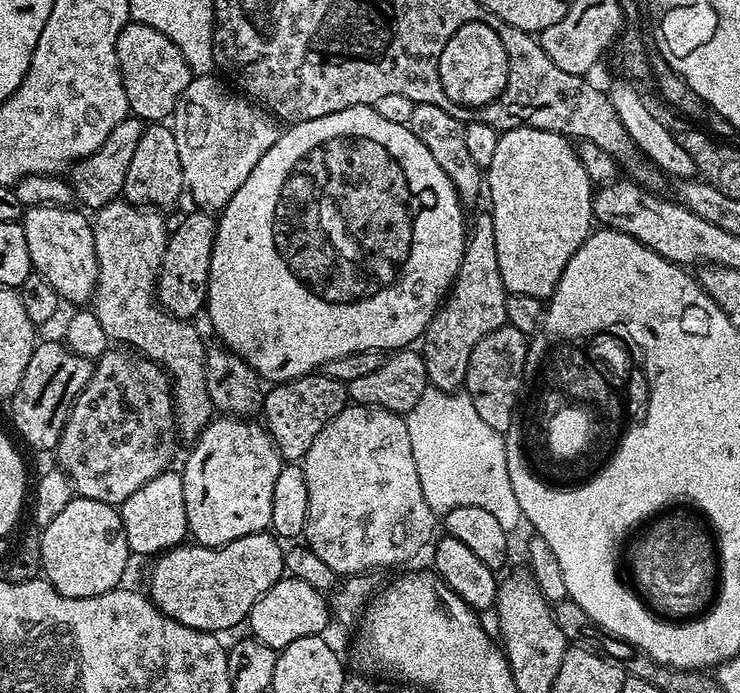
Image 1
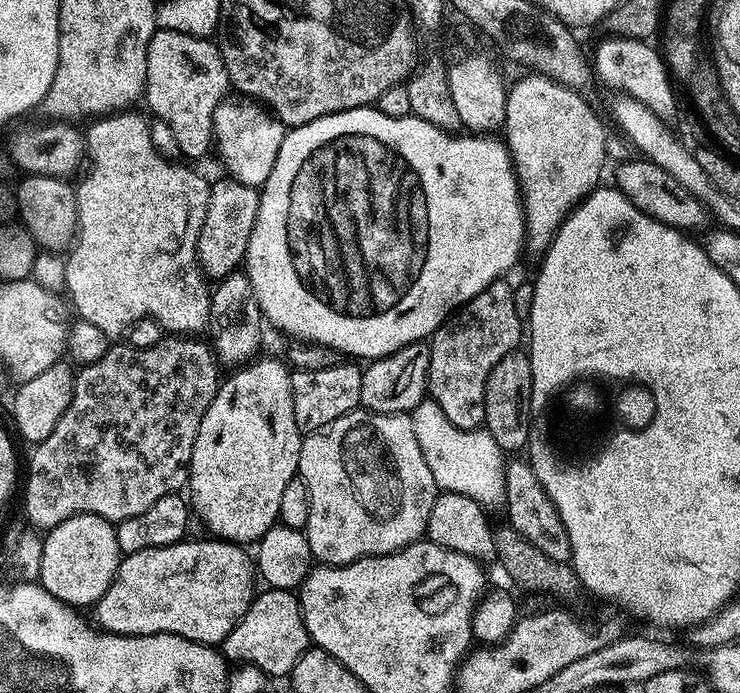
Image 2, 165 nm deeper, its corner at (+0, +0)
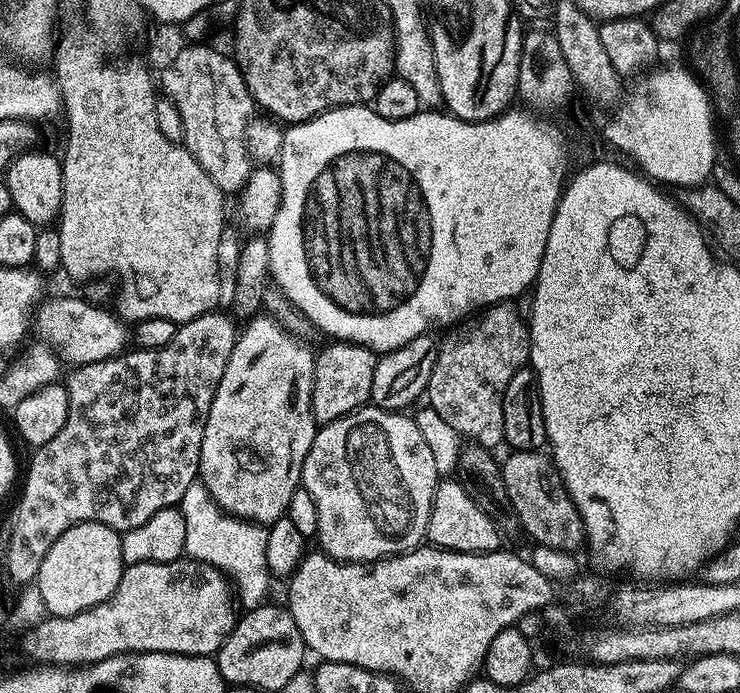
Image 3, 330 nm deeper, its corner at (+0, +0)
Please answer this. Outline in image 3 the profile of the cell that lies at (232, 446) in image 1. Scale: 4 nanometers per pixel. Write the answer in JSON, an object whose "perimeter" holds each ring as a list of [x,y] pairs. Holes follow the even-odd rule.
{"perimeter":[[[257,314],[251,319],[247,321],[248,324],[239,329],[236,345],[234,346],[234,350],[230,354],[230,358],[226,362],[226,370],[222,374],[222,382],[218,382],[218,390],[214,394],[214,402],[210,406],[210,414],[206,418],[206,430],[202,434],[202,450],[200,451],[200,474],[199,479],[203,481],[205,487],[209,490],[209,493],[216,500],[216,503],[221,506],[221,508],[228,512],[232,513],[234,516],[241,517],[243,520],[251,520],[257,524],[271,526],[275,523],[277,519],[283,517],[285,513],[288,511],[288,507],[290,506],[290,497],[294,495],[294,490],[296,488],[301,487],[302,481],[300,475],[302,474],[302,470],[304,469],[304,463],[306,462],[306,454],[310,454],[310,446],[314,442],[314,438],[316,437],[316,429],[318,427],[316,419],[314,418],[314,414],[312,413],[312,383],[314,382],[314,366],[316,365],[316,357],[314,355],[313,349],[308,349],[309,345],[305,343],[305,341],[301,340],[299,336],[291,333],[288,329],[284,328],[280,325],[280,323],[276,320],[273,320],[271,316],[267,314]]]}

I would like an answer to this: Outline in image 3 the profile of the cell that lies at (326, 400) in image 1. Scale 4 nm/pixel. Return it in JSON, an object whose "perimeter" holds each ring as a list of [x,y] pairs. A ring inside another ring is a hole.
{"perimeter":[[[328,342],[321,352],[315,353],[314,382],[312,383],[312,413],[317,425],[329,424],[356,409],[365,407],[372,399],[374,370],[377,353],[364,344],[351,342]]]}

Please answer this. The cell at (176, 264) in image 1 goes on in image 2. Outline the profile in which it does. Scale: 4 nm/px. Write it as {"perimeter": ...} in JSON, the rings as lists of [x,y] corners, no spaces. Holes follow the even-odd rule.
{"perimeter":[[[223,178],[212,180],[208,189],[206,218],[196,243],[196,259],[207,279],[219,282],[243,265],[248,249],[250,230],[254,228],[254,218],[258,212],[260,193],[255,187],[244,185],[238,180]]]}

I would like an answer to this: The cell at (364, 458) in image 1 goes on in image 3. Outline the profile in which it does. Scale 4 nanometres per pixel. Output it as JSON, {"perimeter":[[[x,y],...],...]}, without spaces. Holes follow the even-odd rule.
{"perimeter":[[[365,406],[356,409],[349,416],[343,416],[337,420],[332,420],[329,424],[317,427],[316,437],[310,446],[310,454],[306,454],[306,462],[300,478],[303,488],[310,490],[310,495],[314,497],[314,506],[318,506],[318,530],[315,539],[320,540],[321,545],[319,544],[319,547],[324,555],[331,556],[333,560],[341,562],[383,560],[386,556],[399,556],[401,552],[412,551],[427,537],[432,499],[438,483],[438,473],[434,466],[434,457],[430,455],[430,446],[422,438],[422,430],[418,430],[415,419],[403,411]]]}

